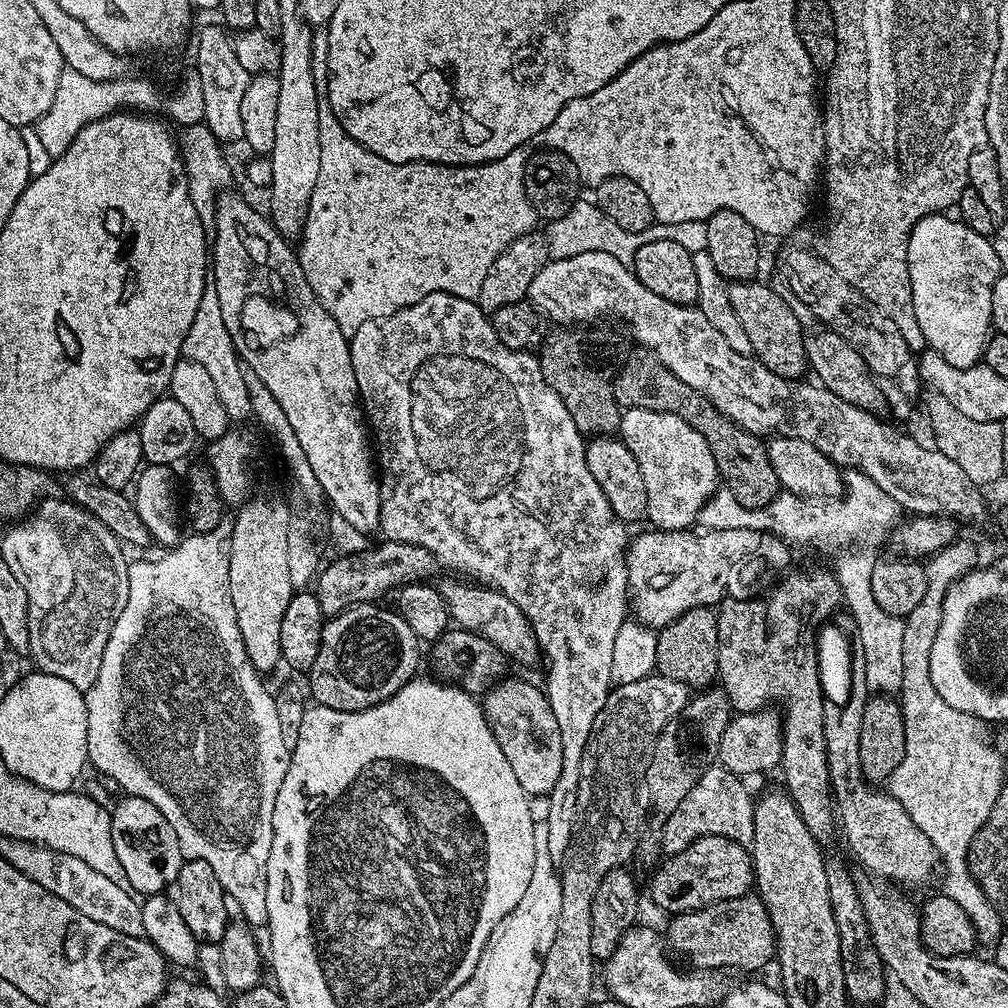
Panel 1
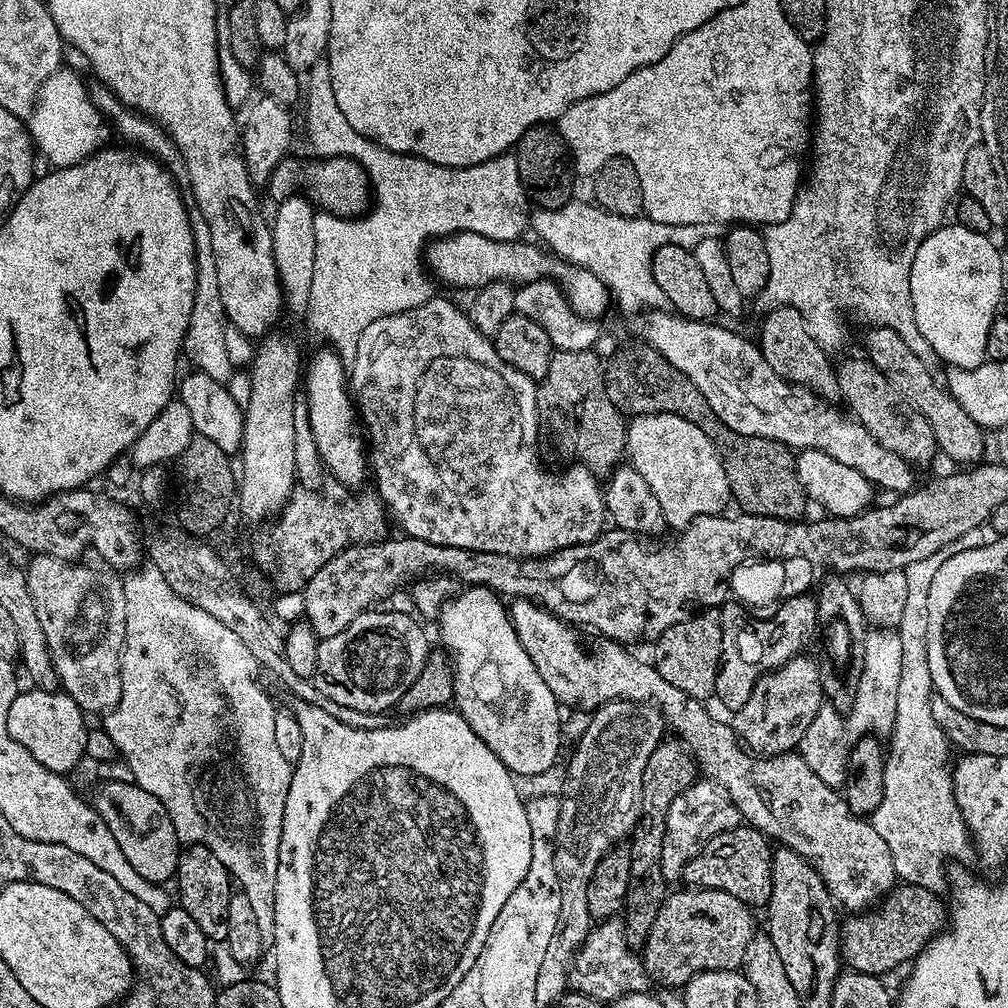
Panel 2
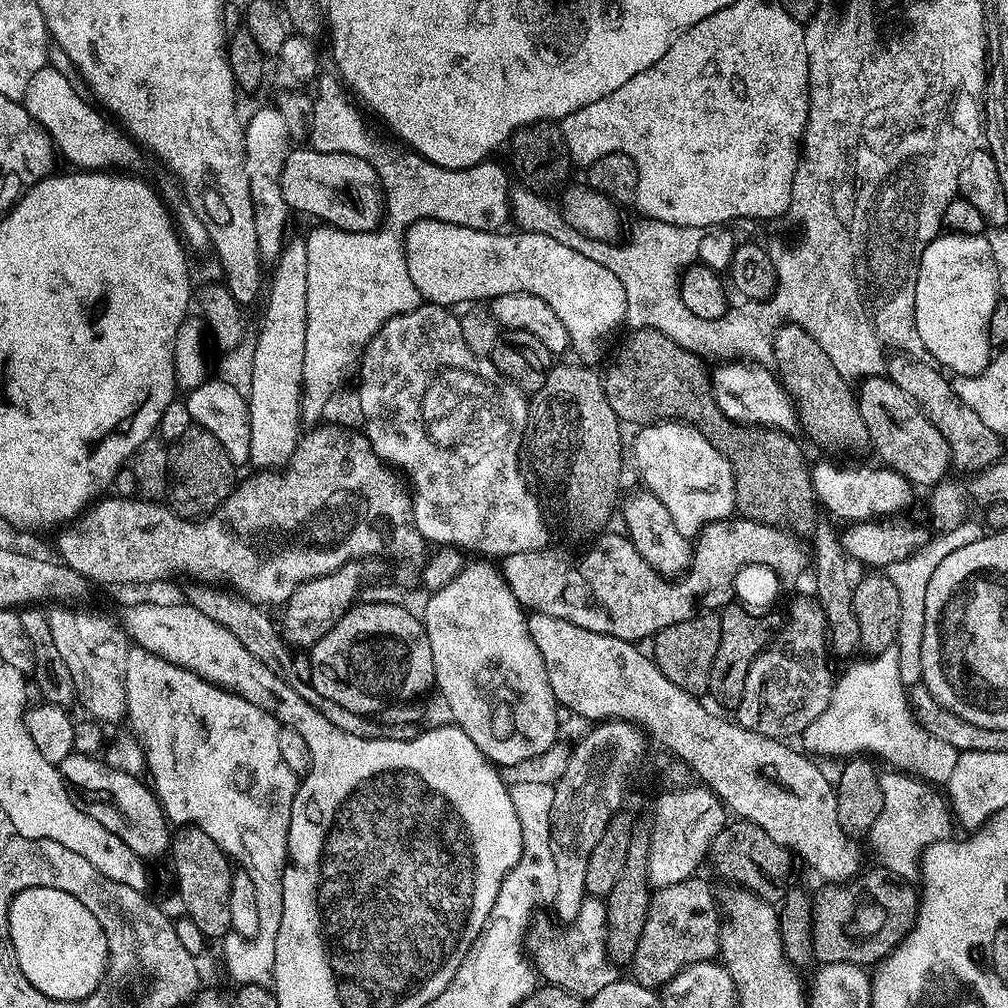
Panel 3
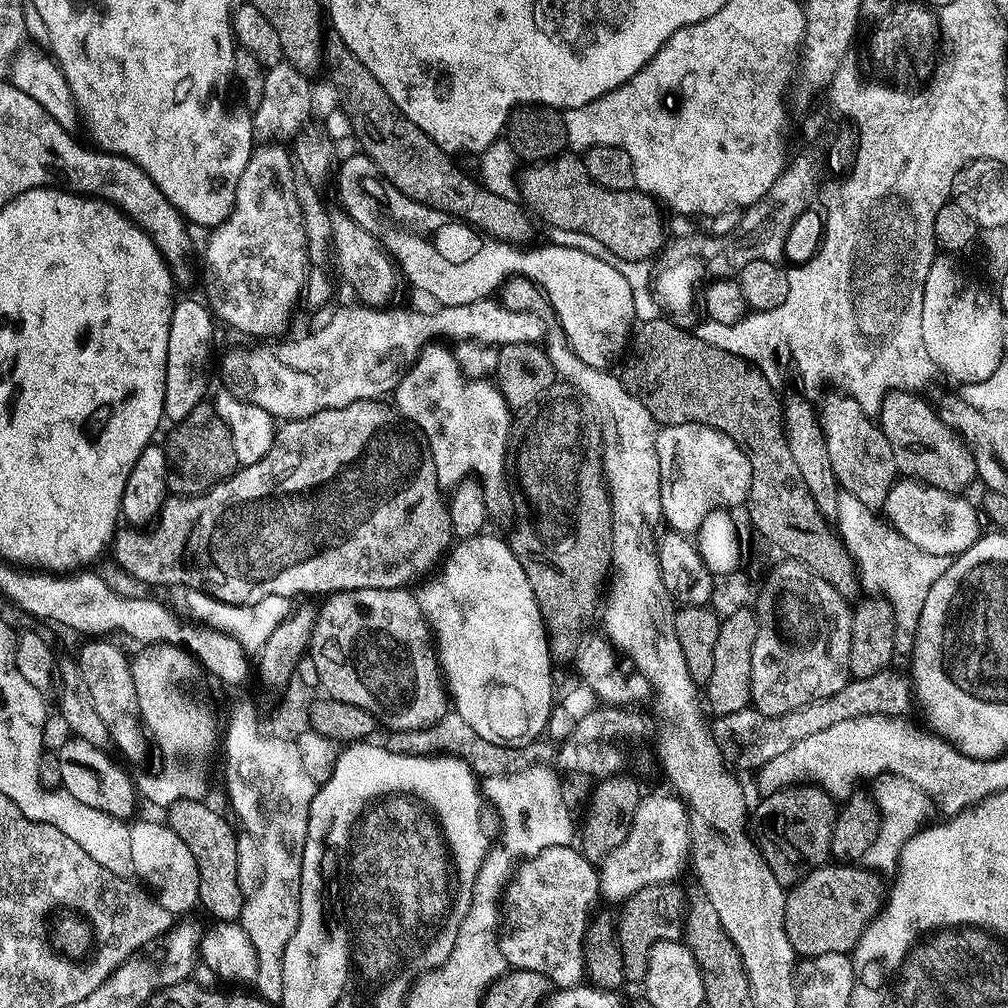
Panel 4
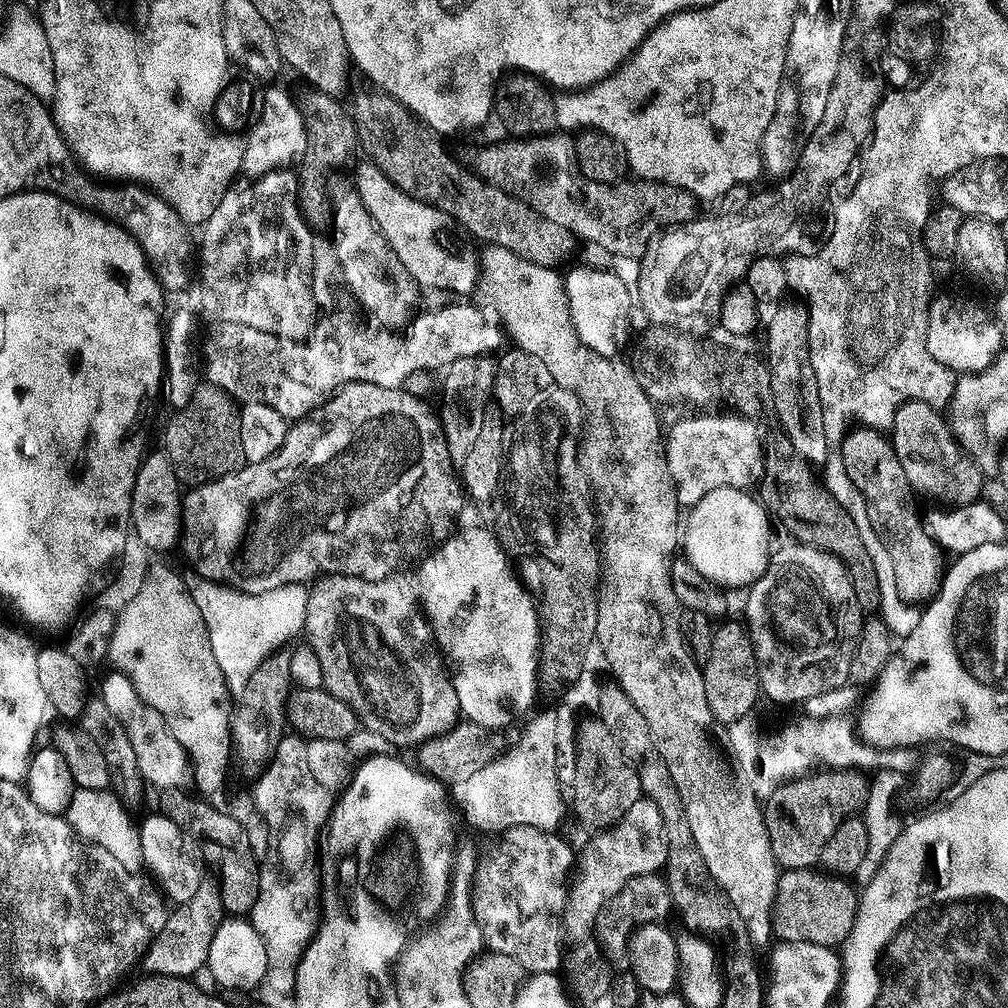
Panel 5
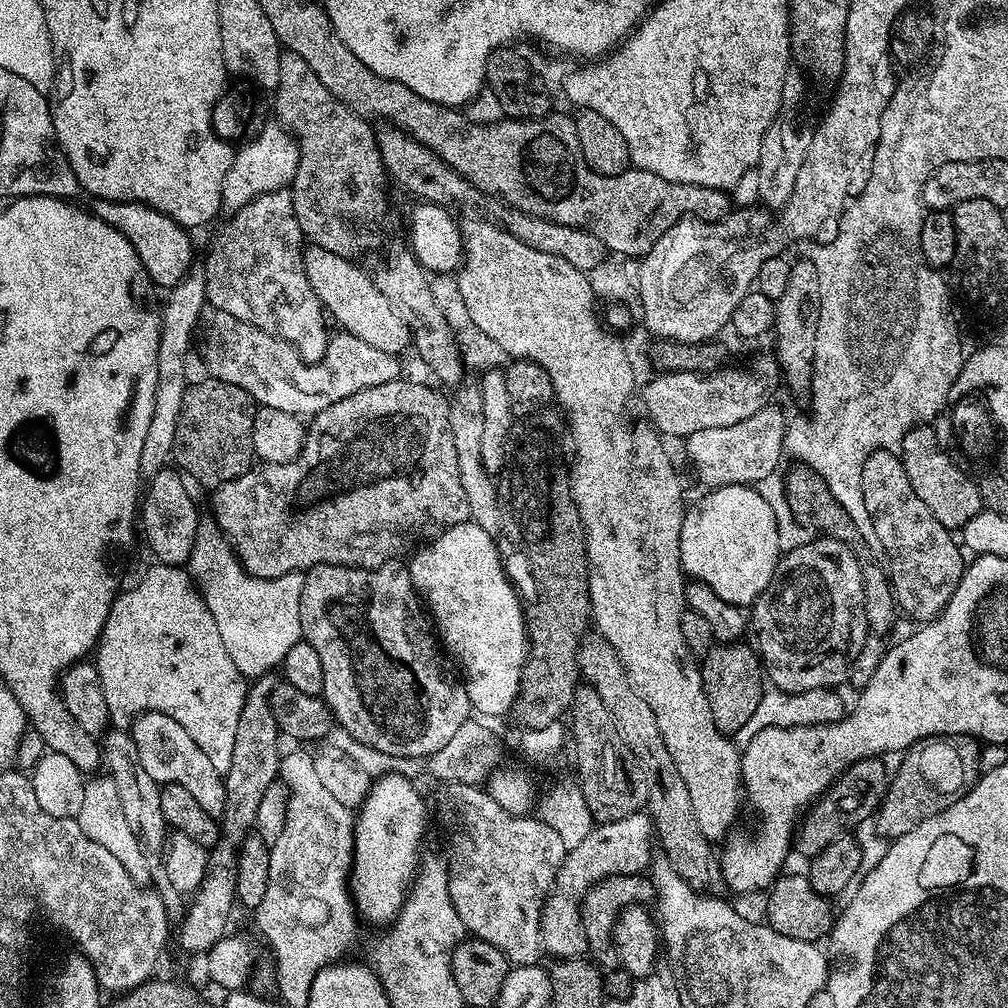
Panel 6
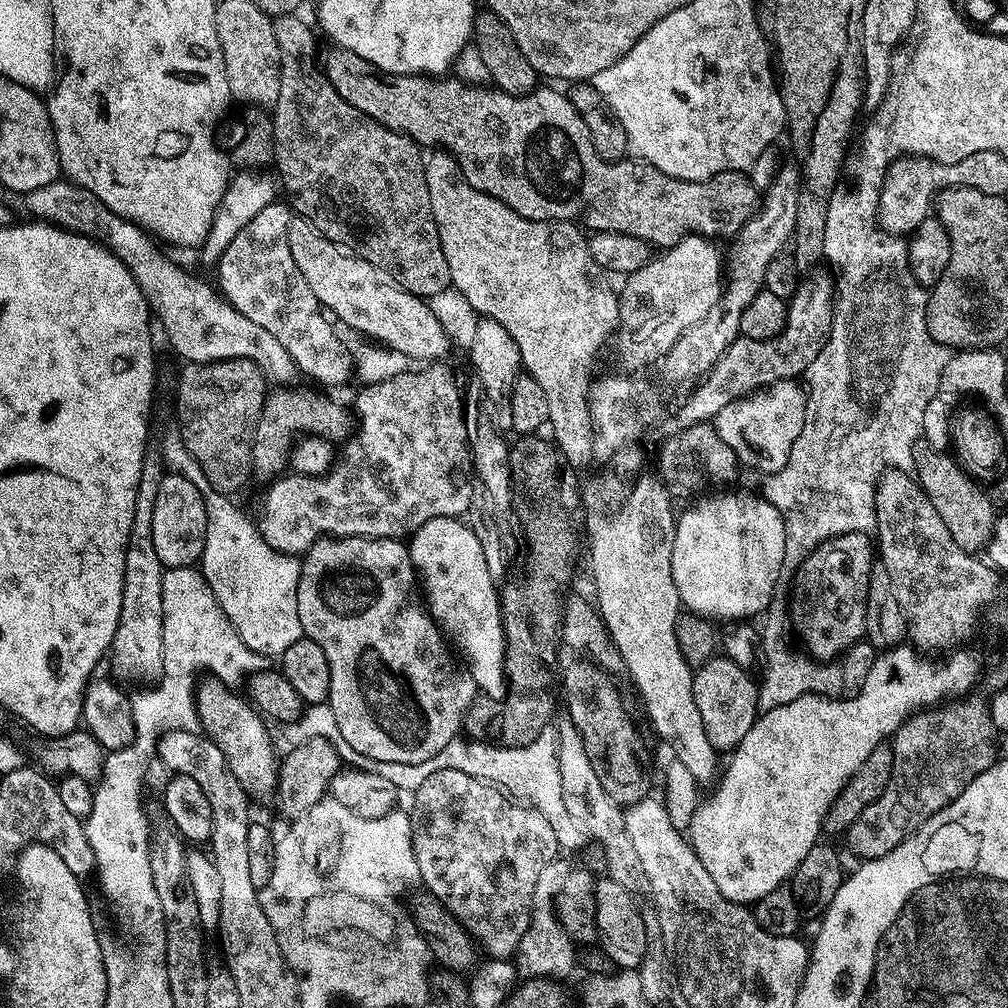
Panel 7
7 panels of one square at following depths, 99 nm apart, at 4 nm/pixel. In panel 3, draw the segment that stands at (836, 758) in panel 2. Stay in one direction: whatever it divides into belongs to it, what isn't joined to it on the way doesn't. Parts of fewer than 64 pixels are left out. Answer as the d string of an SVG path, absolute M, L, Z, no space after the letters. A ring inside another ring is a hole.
M895 645L875 657L863 659L837 677L826 710L801 733L801 747L814 756L839 758L868 750L891 762L891 767L913 772L927 783L946 784L954 771L959 752L942 738L935 738L915 720L904 679L899 673Z

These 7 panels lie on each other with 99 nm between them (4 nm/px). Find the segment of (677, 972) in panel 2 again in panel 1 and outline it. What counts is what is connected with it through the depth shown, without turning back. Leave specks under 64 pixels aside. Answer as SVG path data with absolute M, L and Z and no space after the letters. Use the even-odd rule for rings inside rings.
M749 894L719 900L693 912L673 915L666 932L666 944L673 953L689 960L696 970L721 970L741 968L748 974L756 974L759 968L773 963L776 954L776 932L772 929L770 914L759 895Z

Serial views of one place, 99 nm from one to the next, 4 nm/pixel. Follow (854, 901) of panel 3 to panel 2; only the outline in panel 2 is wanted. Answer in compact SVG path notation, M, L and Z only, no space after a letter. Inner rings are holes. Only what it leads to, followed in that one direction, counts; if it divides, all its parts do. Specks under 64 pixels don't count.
M901 883L878 906L849 915L840 927L840 959L851 971L883 977L884 972L915 961L946 924L946 904L935 892L922 886Z

